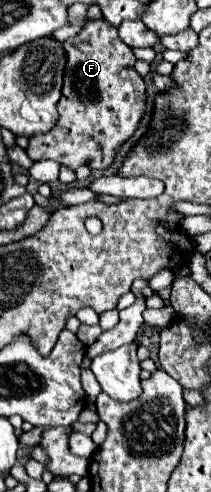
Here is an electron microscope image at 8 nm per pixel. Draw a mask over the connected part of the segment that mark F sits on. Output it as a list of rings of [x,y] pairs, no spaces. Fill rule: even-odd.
[[[89,20],[79,36],[63,42],[63,48],[67,52],[67,68],[65,68],[65,78],[63,78],[63,96],[57,104],[59,120],[49,132],[35,134],[29,138],[27,156],[31,160],[51,158],[73,170],[79,164],[89,164],[91,170],[107,168],[113,162],[117,148],[127,138],[131,138],[131,134],[135,132],[135,128],[143,116],[145,82],[133,68],[133,64],[135,64],[133,50],[127,44],[123,44],[123,40],[119,40],[117,28],[107,24],[107,20]],[[105,152],[109,152],[109,160],[103,160]]]

